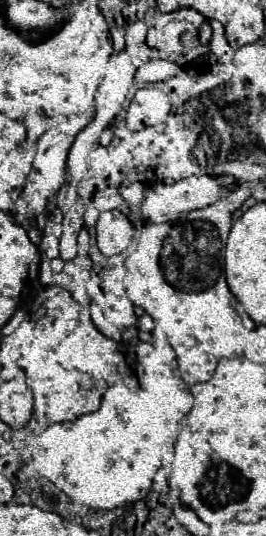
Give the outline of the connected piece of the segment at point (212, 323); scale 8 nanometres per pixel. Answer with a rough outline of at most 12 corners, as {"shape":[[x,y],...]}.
{"shape":[[240,182],[182,220],[144,224],[126,292],[184,384],[242,356],[226,284]]}

